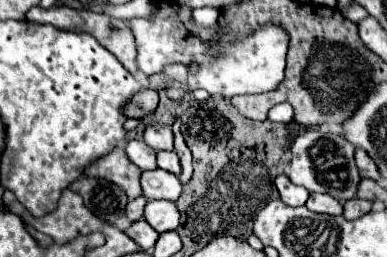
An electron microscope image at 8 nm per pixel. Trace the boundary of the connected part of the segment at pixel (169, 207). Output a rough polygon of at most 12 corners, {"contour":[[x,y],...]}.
{"contour":[[149,201],[143,217],[159,233],[179,227],[173,201]]}

